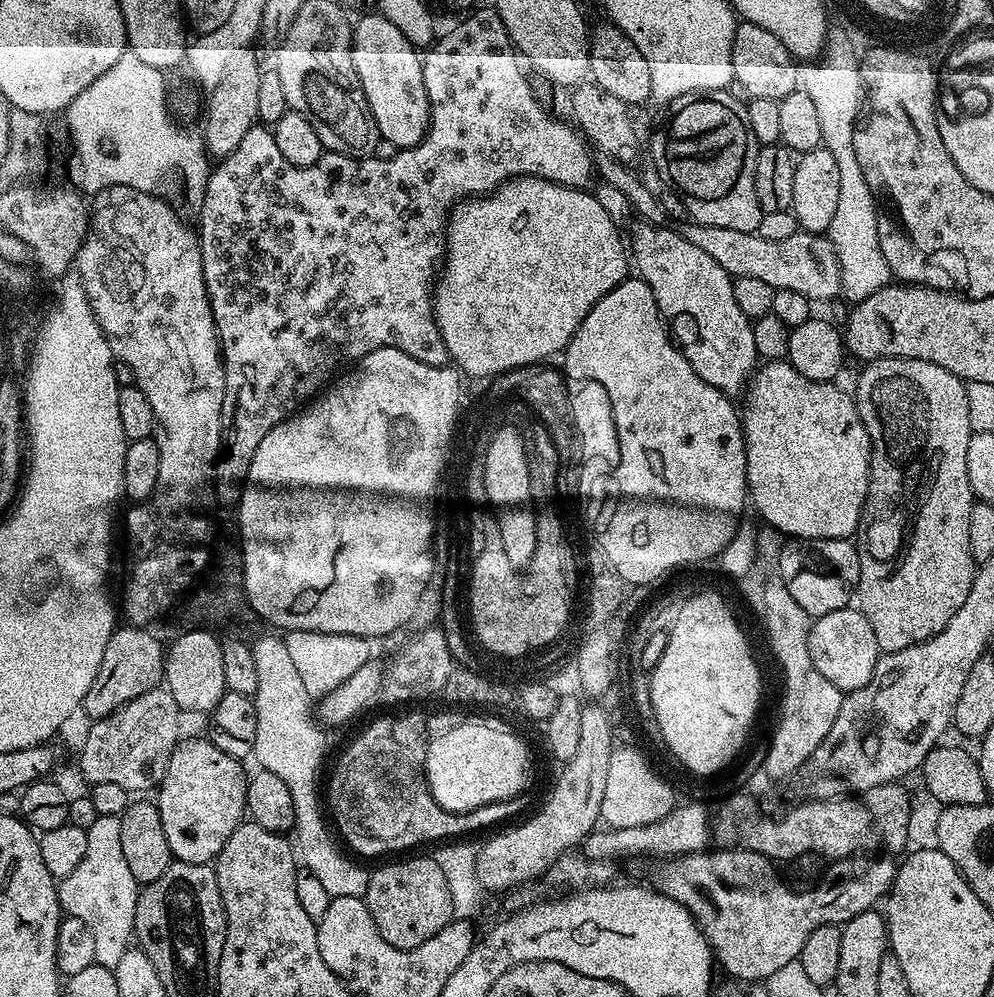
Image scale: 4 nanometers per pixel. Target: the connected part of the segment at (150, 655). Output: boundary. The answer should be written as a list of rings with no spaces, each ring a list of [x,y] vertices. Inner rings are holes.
[[[120,626],[113,632],[110,642],[106,642],[106,654],[102,654],[102,666],[98,666],[98,678],[94,678],[94,686],[86,690],[83,715],[101,720],[134,702],[134,698],[139,698],[141,694],[161,687],[166,648],[148,632],[151,631],[144,626]]]

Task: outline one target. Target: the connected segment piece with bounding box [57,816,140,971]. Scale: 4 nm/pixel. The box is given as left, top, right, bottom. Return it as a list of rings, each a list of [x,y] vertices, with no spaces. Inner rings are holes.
[[[100,816],[94,825],[87,829],[86,853],[80,864],[70,875],[61,879],[57,885],[59,890],[59,902],[61,909],[69,916],[83,921],[92,931],[94,939],[95,963],[106,966],[107,969],[115,971],[119,959],[130,947],[135,928],[133,926],[134,914],[137,908],[137,898],[140,886],[130,871],[130,866],[123,857],[121,822],[116,816]]]

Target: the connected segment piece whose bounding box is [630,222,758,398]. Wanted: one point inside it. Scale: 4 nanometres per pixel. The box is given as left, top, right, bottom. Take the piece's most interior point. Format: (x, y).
(695, 297)

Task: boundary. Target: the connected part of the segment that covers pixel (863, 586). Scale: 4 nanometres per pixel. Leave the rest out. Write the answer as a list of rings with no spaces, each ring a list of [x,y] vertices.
[[[885,356],[879,360],[874,360],[863,365],[864,368],[860,372],[860,377],[856,380],[856,392],[854,391],[854,399],[856,401],[856,409],[858,414],[862,418],[862,422],[870,422],[870,388],[876,386],[878,380],[884,380],[884,378],[904,378],[908,380],[908,376],[912,378],[912,382],[916,384],[916,388],[920,388],[920,392],[924,390],[924,394],[930,398],[932,394],[932,408],[940,408],[940,406],[950,406],[954,410],[954,424],[946,424],[946,418],[944,418],[944,430],[932,430],[932,428],[926,428],[926,434],[920,436],[918,442],[905,442],[901,439],[898,444],[900,452],[903,453],[902,458],[922,458],[924,464],[926,464],[926,480],[918,482],[918,490],[911,490],[910,495],[906,500],[906,507],[910,510],[910,518],[903,527],[892,532],[872,532],[865,527],[862,532],[863,539],[868,544],[861,543],[859,545],[860,550],[860,586],[858,589],[858,607],[861,614],[870,622],[870,626],[874,630],[874,636],[878,642],[881,653],[897,652],[898,650],[906,650],[906,646],[914,646],[918,642],[928,640],[934,634],[938,634],[946,626],[946,622],[950,622],[950,618],[954,618],[954,614],[958,614],[958,606],[962,606],[962,602],[966,602],[966,594],[970,594],[970,586],[974,582],[974,574],[978,567],[975,560],[973,560],[970,554],[970,510],[974,503],[974,497],[972,494],[972,488],[970,487],[970,478],[966,474],[966,446],[970,446],[970,438],[974,435],[972,427],[970,426],[970,402],[966,398],[965,381],[960,380],[954,374],[950,374],[950,370],[942,370],[942,366],[934,366],[934,362],[922,362],[921,360],[915,360],[914,358],[894,358],[893,356]]]

